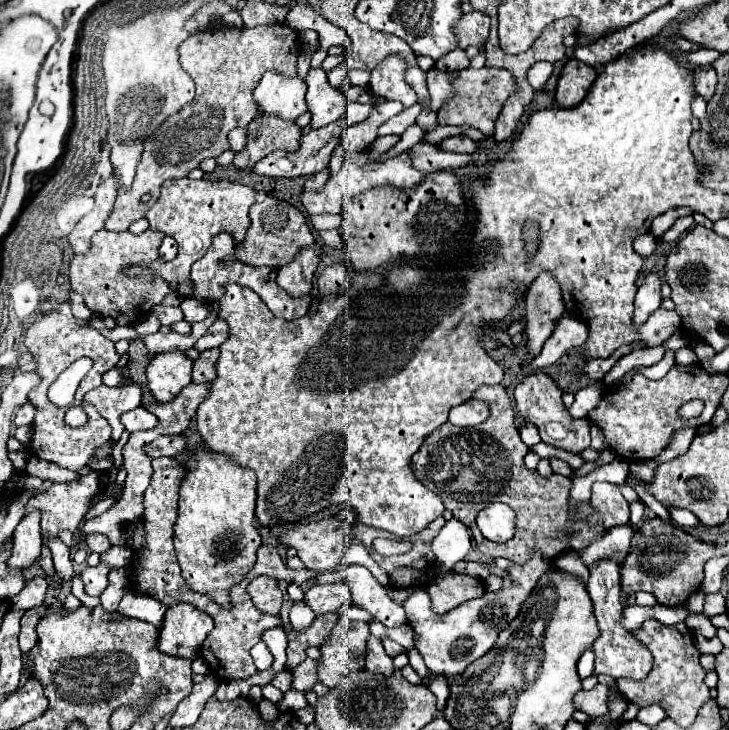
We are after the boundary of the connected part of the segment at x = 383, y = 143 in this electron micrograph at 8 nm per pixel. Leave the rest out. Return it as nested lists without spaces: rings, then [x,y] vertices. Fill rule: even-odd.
[[[386,135],[386,137],[378,137],[374,143],[372,143],[372,149],[368,153],[368,161],[376,161],[380,159],[388,149],[392,149],[396,143],[400,141],[400,135]]]

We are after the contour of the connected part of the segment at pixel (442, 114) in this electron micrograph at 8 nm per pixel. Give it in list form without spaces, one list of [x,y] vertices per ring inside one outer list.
[[[462,69],[462,71],[454,71],[450,73],[450,77],[454,77],[454,85],[458,85],[458,97],[454,97],[454,101],[448,101],[448,105],[442,105],[442,109],[438,111],[438,123],[440,125],[468,125],[468,127],[476,127],[478,131],[482,131],[484,137],[492,137],[494,133],[494,123],[496,117],[500,115],[504,103],[508,101],[508,97],[516,91],[516,79],[510,71],[506,69]]]

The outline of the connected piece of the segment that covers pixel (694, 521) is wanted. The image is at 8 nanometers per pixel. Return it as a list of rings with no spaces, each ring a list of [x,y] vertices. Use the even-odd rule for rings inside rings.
[[[668,509],[668,511],[670,511],[670,515],[672,515],[672,519],[674,519],[680,527],[690,527],[690,529],[694,529],[694,527],[700,525],[700,519],[698,519],[694,513],[686,511],[686,509]]]

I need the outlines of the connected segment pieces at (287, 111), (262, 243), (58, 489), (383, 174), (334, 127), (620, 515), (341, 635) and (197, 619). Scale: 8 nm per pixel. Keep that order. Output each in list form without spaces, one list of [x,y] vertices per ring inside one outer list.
[[[266,71],[254,89],[254,101],[260,111],[284,121],[294,121],[308,111],[304,95],[306,83],[300,77],[282,77],[276,71]]]
[[[268,195],[262,203],[254,203],[250,207],[250,229],[246,233],[246,239],[242,245],[236,245],[236,259],[242,263],[250,263],[250,265],[268,265],[268,267],[284,267],[290,261],[294,261],[294,257],[300,253],[300,249],[304,247],[312,247],[314,235],[304,219],[304,215],[290,205],[288,201],[278,199],[276,195]]]
[[[94,473],[86,475],[86,477],[80,477],[78,481],[72,481],[72,483],[62,483],[62,485],[52,485],[48,491],[44,493],[34,493],[28,503],[24,505],[24,511],[30,513],[30,511],[40,511],[42,513],[42,521],[40,521],[40,529],[42,529],[42,557],[40,557],[40,569],[42,573],[46,575],[46,579],[52,579],[54,577],[54,565],[52,565],[52,555],[50,555],[50,547],[48,547],[48,539],[54,539],[58,537],[60,531],[76,531],[82,523],[82,517],[86,515],[86,511],[96,503],[100,501],[100,487],[98,487],[98,481],[94,479]]]
[[[404,151],[404,153],[396,155],[396,157],[390,157],[386,161],[364,163],[364,165],[358,165],[356,161],[352,161],[352,157],[348,157],[348,159],[344,159],[342,171],[328,179],[328,183],[326,183],[328,187],[324,187],[324,189],[320,189],[316,193],[306,193],[304,191],[300,195],[300,199],[302,199],[302,203],[304,203],[304,207],[306,207],[306,211],[310,215],[318,215],[318,213],[334,213],[334,215],[338,215],[338,213],[342,213],[342,201],[344,199],[352,199],[352,197],[368,191],[368,189],[384,187],[384,185],[390,185],[390,187],[396,187],[396,189],[410,189],[410,187],[414,187],[414,185],[418,185],[418,183],[422,183],[426,179],[424,173],[420,173],[418,169],[412,167],[410,159],[412,157],[410,157],[408,151]]]
[[[348,103],[346,113],[344,113],[340,119],[336,119],[334,123],[330,123],[330,125],[326,125],[326,127],[312,129],[310,133],[302,135],[300,145],[298,145],[296,151],[282,151],[282,149],[272,151],[272,153],[268,153],[266,157],[262,157],[262,159],[252,167],[252,171],[258,173],[258,175],[266,175],[266,177],[300,177],[300,175],[312,175],[312,173],[318,173],[318,171],[326,169],[328,163],[330,163],[330,157],[332,157],[334,149],[340,145],[340,137],[342,137],[344,129],[350,127],[350,125],[354,125],[354,123],[364,121],[364,119],[370,115],[372,109],[374,109],[374,105]]]
[[[594,483],[592,485],[592,513],[588,523],[592,527],[602,525],[604,529],[626,525],[630,519],[628,501],[622,497],[620,487],[616,483]]]
[[[340,617],[338,625],[330,633],[330,639],[320,647],[322,673],[318,677],[328,689],[338,687],[350,671],[364,669],[368,637],[368,623]]]
[[[170,605],[160,627],[158,651],[194,661],[200,657],[200,647],[212,629],[214,621],[194,605]]]

